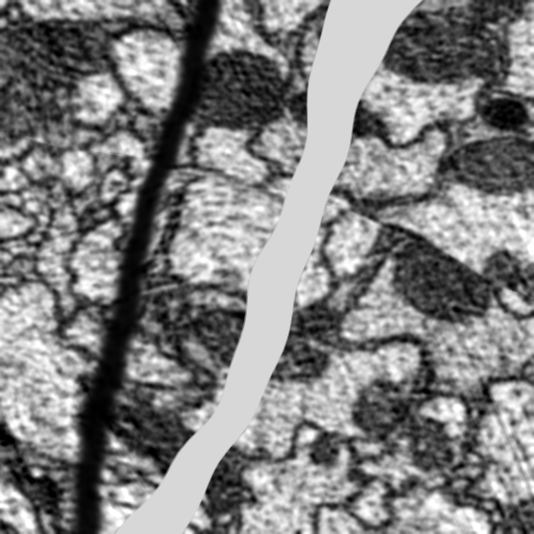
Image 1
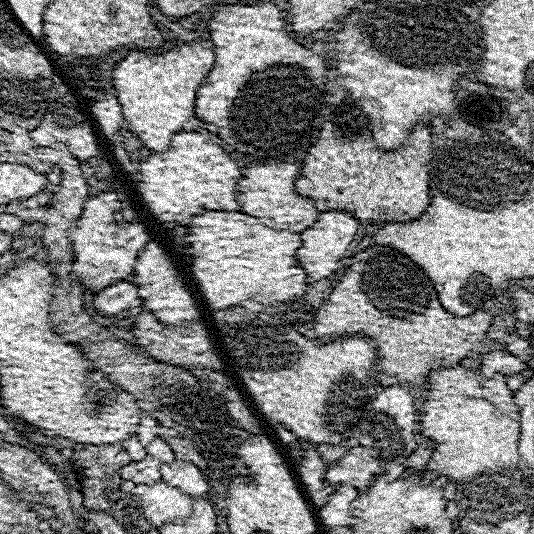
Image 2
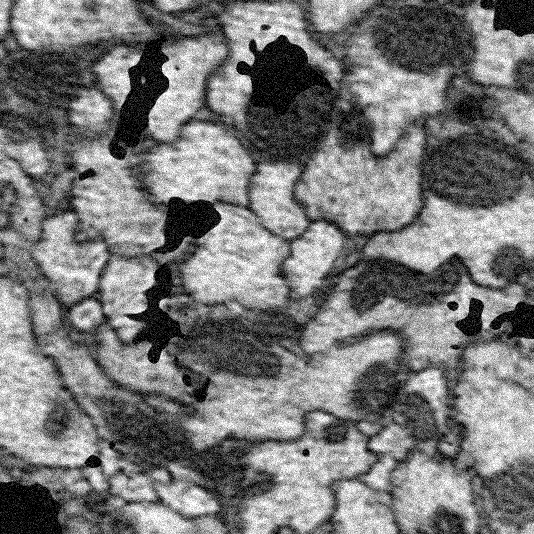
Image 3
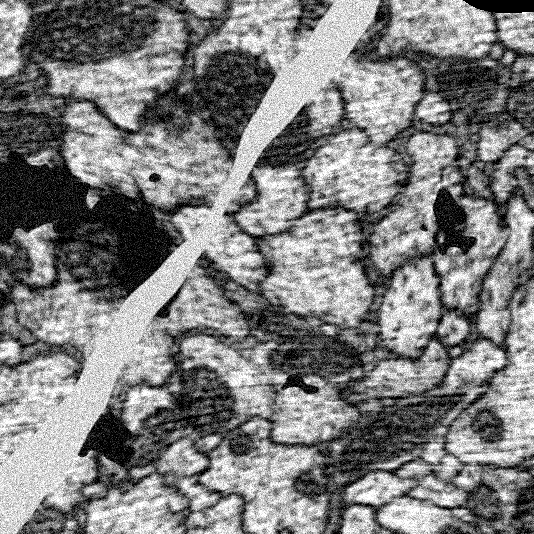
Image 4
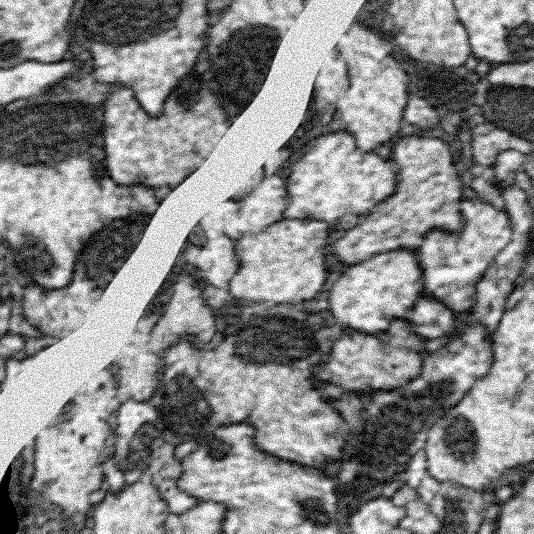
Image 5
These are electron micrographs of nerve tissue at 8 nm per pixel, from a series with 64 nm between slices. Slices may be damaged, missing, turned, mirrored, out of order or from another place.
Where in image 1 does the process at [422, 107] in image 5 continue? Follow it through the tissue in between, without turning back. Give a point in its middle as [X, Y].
[98, 94]

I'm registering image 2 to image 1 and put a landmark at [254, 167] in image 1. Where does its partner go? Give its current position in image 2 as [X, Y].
[303, 210]

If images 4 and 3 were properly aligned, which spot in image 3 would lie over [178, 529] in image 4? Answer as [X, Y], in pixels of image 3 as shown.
[396, 502]

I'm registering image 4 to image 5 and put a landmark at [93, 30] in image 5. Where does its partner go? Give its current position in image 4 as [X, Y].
[52, 47]

